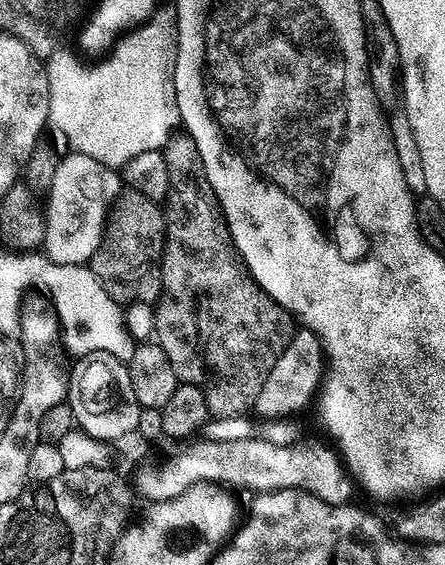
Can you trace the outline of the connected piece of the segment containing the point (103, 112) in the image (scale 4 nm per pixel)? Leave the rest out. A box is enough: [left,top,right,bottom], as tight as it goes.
[45,23,179,169]

